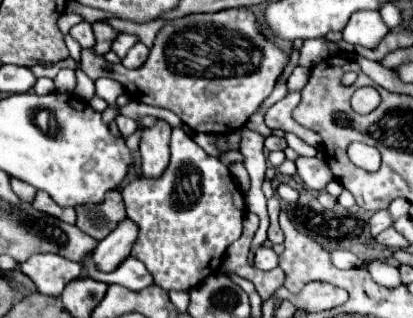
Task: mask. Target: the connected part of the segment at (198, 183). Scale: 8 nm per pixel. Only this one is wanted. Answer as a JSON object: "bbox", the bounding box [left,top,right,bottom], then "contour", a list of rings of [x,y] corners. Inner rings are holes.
{"bbox":[122,127,246,291],"contour":[[[172,127],[170,141],[172,159],[164,175],[156,181],[134,179],[122,189],[122,197],[126,203],[126,213],[132,221],[138,223],[140,233],[132,247],[132,257],[136,255],[150,275],[154,283],[164,287],[166,291],[190,291],[206,277],[214,275],[222,265],[222,255],[232,241],[236,241],[242,233],[242,219],[246,213],[242,191],[238,189],[234,177],[228,167],[222,165],[216,157],[208,155],[202,147],[198,147],[188,133],[180,127]]]}

